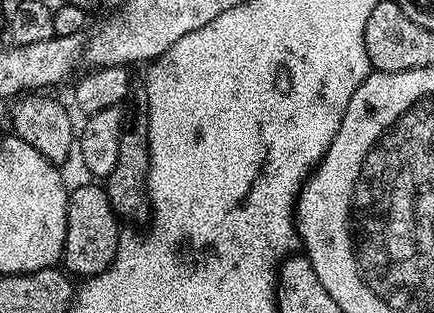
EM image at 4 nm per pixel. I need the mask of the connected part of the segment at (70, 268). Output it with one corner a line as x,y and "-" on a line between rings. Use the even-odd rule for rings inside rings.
98,182
71,187
66,197
66,241
61,263
74,278
89,278
100,274
113,262
120,239
119,217
114,215
112,202
105,187

